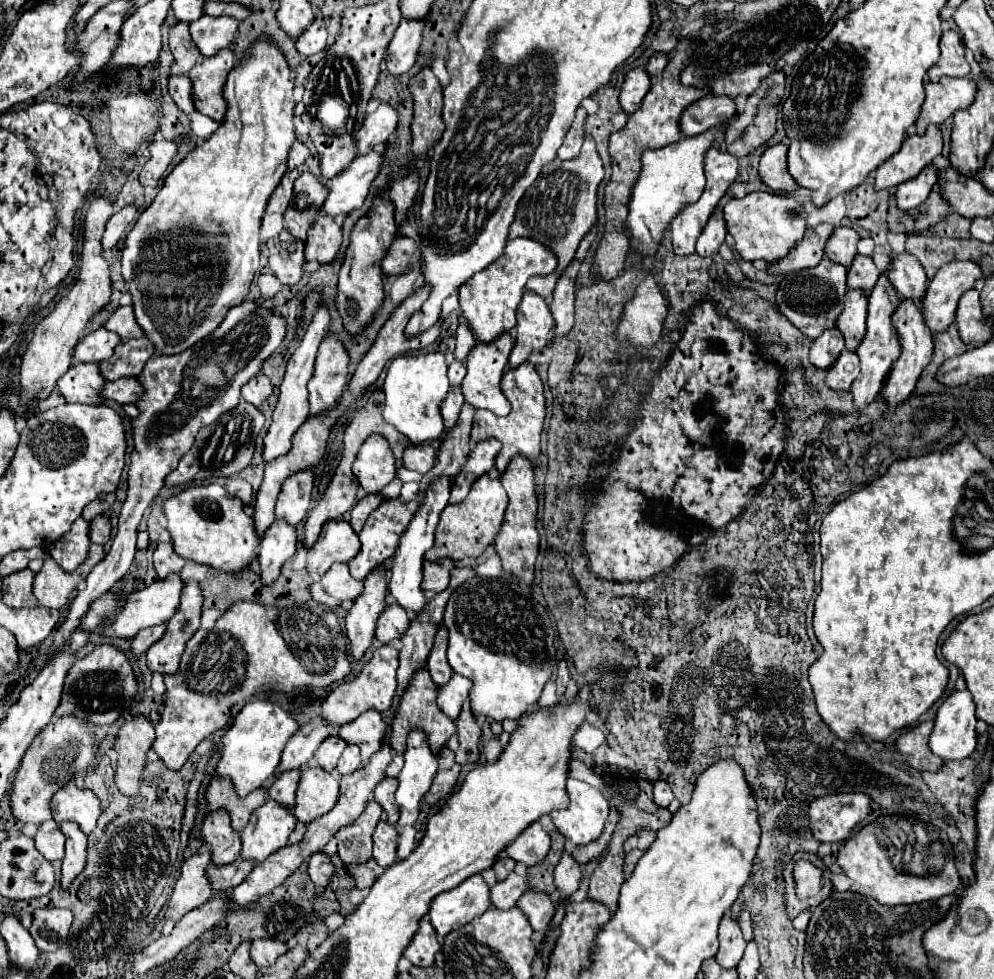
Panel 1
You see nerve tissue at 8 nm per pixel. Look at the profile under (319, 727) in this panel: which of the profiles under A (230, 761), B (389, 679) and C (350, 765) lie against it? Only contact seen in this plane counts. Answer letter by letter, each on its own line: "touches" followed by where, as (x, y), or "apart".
A: touches (283, 750)
B: touches (325, 721)
C: apart

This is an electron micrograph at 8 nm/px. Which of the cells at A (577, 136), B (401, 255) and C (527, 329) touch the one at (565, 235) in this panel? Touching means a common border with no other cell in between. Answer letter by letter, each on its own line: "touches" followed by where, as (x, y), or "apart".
A: touches (576, 155)
B: apart
C: touches (538, 294)

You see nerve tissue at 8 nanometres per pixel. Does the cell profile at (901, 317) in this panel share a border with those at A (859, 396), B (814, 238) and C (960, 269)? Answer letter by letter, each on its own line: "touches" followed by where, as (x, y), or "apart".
A: touches (899, 345)
B: apart
C: touches (924, 321)

